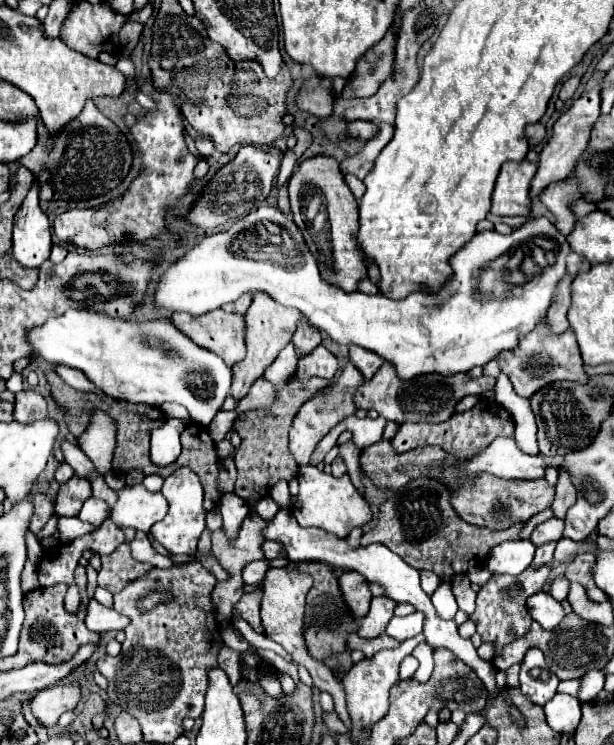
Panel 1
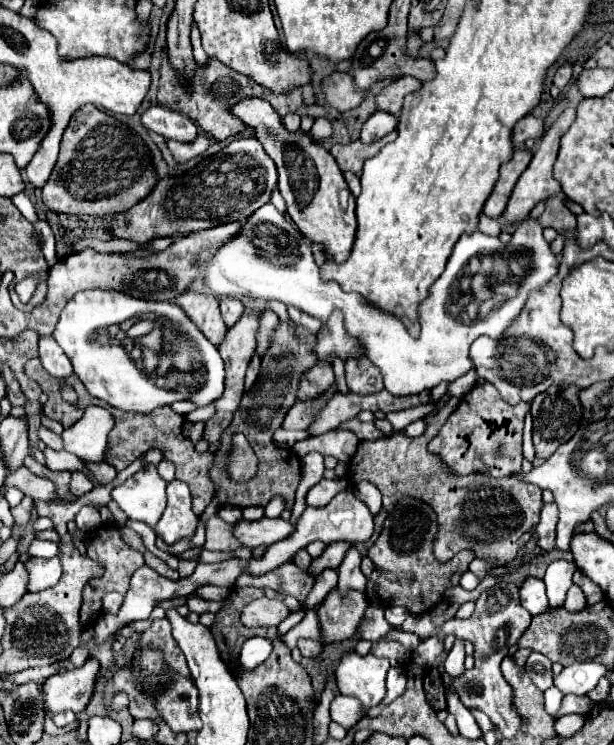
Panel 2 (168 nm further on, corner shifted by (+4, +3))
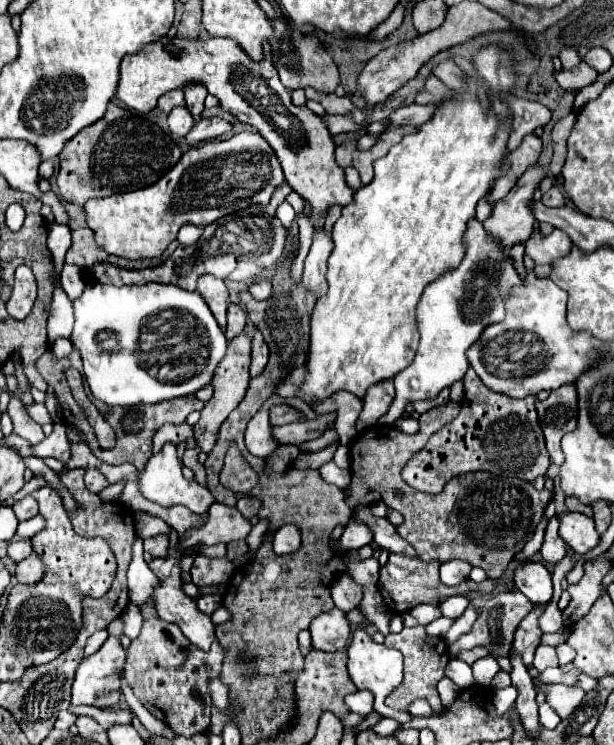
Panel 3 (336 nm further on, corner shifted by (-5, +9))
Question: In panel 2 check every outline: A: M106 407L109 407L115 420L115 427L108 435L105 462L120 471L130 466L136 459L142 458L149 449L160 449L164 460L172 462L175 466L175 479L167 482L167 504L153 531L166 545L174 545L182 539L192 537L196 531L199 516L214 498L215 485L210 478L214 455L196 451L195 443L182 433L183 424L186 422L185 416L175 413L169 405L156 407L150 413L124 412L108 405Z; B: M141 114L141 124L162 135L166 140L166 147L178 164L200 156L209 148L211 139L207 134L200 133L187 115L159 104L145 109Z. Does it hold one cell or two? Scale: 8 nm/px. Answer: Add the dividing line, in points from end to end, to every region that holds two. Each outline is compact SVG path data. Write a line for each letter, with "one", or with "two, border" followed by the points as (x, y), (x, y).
A: two, border (175, 478), (183, 480), (189, 486), (191, 508), (198, 516)
B: two, border (200, 133), (189, 142), (174, 139), (166, 140)

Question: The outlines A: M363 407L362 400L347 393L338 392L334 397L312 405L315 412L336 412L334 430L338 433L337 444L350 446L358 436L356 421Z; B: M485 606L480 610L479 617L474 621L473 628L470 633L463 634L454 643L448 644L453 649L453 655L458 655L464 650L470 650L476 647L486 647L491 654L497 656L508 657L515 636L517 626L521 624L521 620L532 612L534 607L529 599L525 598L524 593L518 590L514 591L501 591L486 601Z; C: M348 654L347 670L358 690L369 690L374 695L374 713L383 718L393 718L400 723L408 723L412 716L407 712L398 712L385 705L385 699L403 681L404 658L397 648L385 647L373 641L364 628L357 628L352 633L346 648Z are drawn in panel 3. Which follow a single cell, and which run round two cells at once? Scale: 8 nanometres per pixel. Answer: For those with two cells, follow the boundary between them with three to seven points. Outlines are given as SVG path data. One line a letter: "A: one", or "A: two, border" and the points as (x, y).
A: one
B: one
C: one

